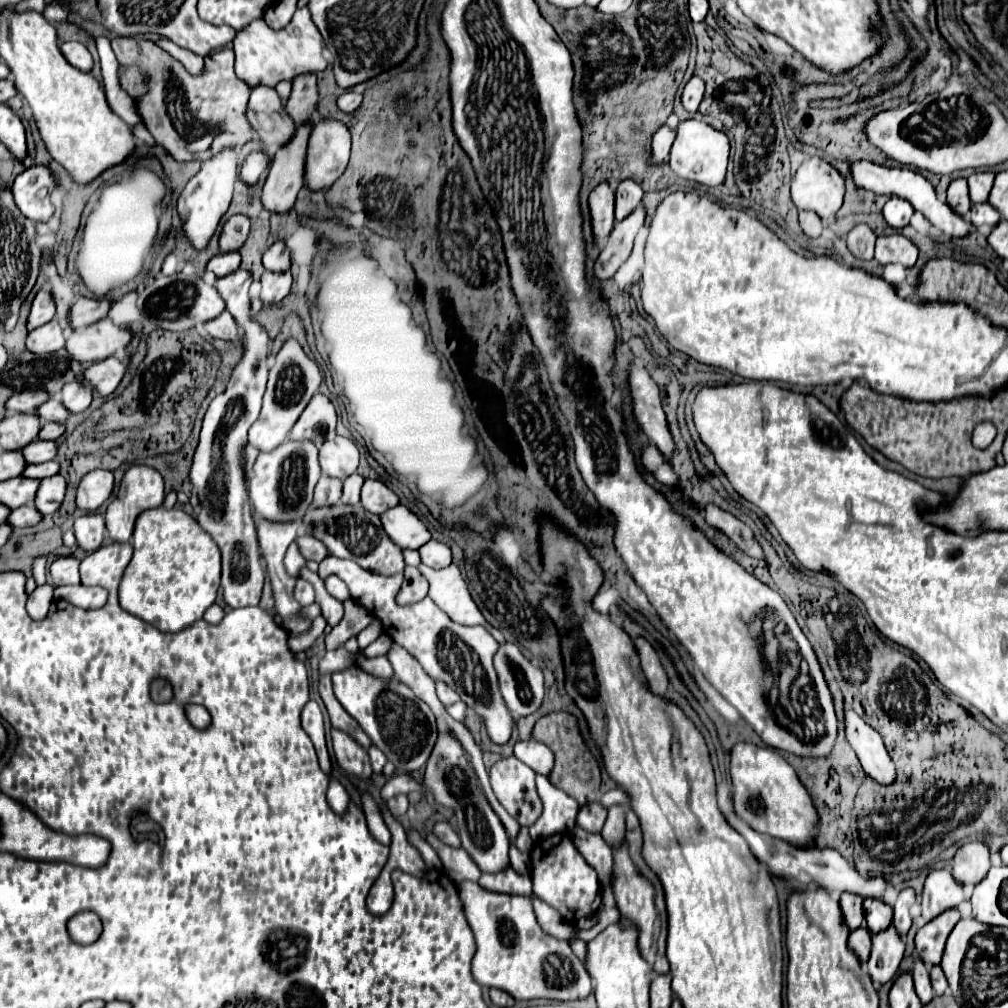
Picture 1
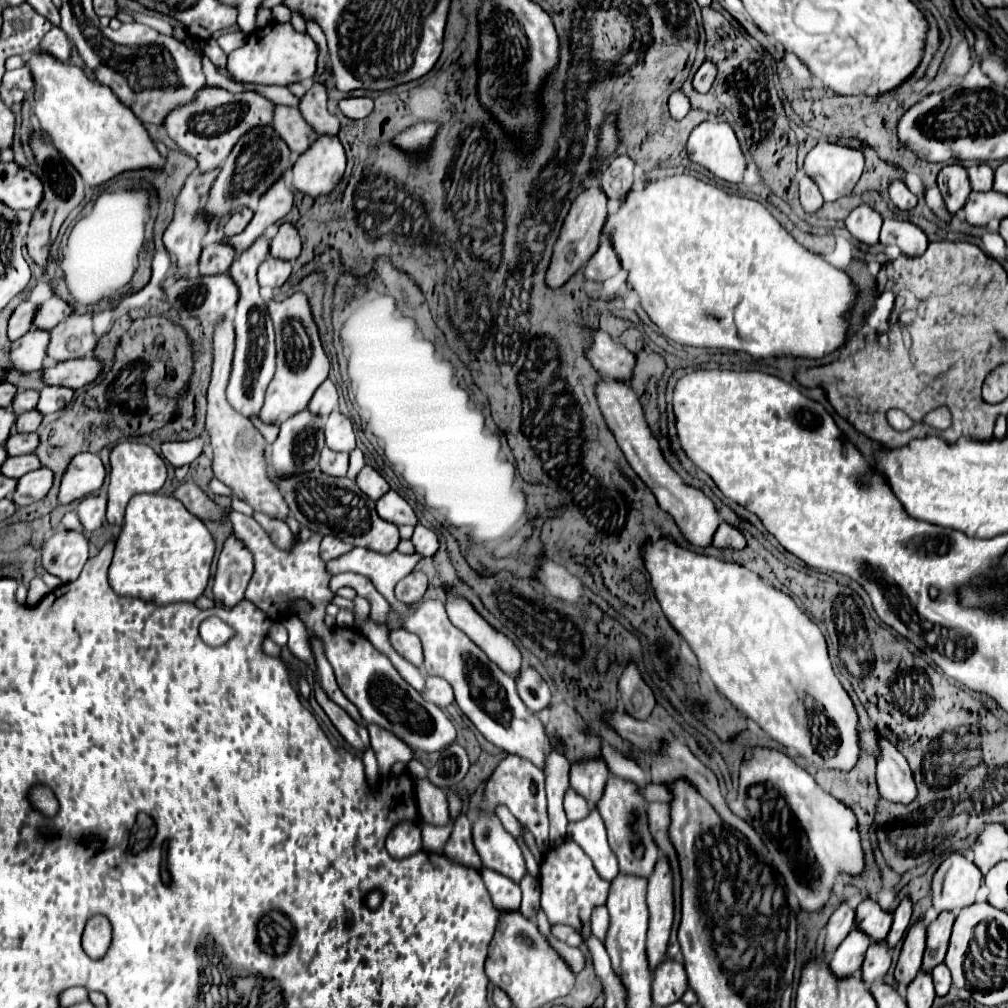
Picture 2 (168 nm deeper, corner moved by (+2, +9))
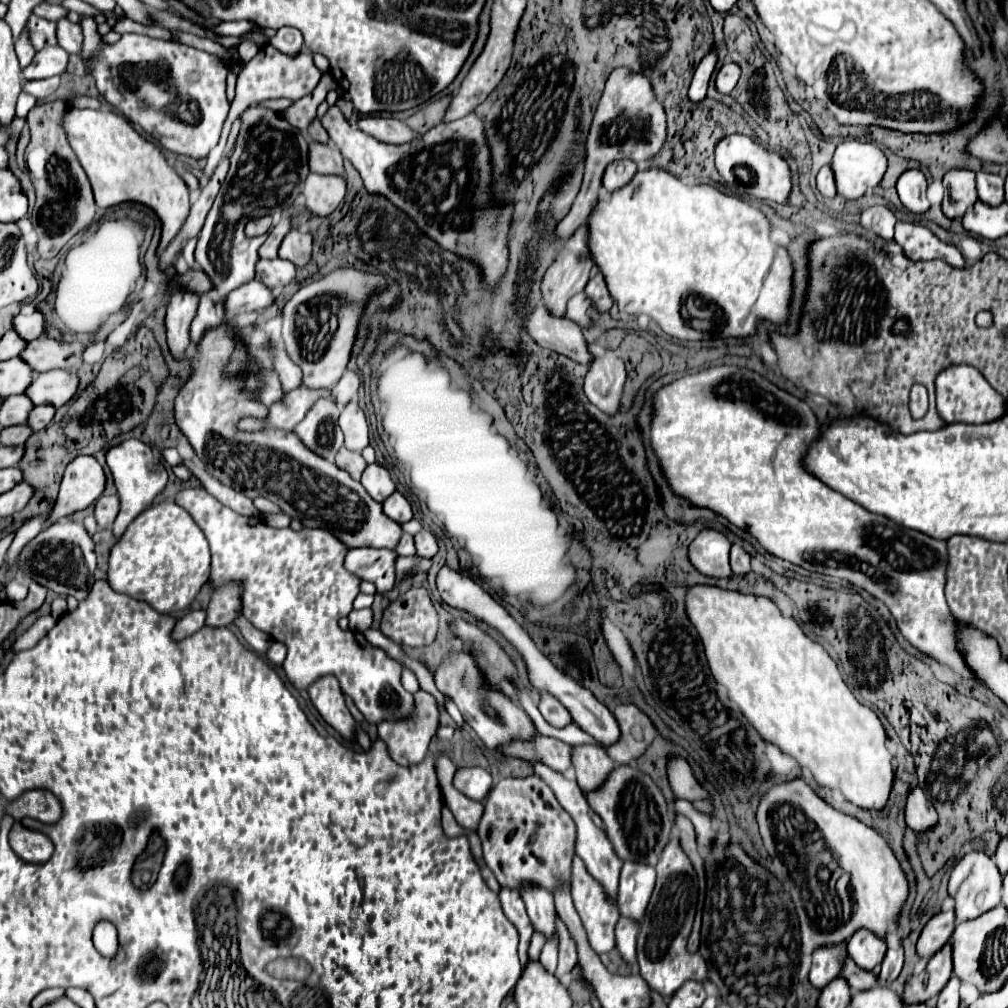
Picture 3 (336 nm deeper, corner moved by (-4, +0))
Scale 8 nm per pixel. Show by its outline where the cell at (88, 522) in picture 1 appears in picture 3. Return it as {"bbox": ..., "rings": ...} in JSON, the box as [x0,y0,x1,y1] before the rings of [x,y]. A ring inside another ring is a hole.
{"bbox":[95,495,119,529],"rings":[[[101,495],[101,497],[97,499],[95,519],[97,519],[97,523],[99,523],[99,529],[105,529],[105,527],[113,525],[117,513],[119,513],[119,497],[117,497],[117,495],[113,495],[113,497]]]}

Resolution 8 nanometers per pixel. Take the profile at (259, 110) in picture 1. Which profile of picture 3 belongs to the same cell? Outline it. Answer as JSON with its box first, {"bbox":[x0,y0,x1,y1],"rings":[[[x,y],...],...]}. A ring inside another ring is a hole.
{"bbox":[309,143,345,177],"rings":[[[311,143],[309,167],[311,167],[313,173],[319,173],[319,175],[339,175],[339,177],[345,177],[343,157],[341,157],[341,153],[333,145]]]}

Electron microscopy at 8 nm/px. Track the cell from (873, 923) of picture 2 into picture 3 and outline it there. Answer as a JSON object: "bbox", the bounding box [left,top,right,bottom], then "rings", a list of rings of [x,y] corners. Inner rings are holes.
{"bbox":[847,929,887,971],"rings":[[[859,929],[847,943],[849,957],[867,971],[873,971],[875,967],[881,965],[885,951],[887,951],[887,943],[881,941],[879,937],[875,937],[867,929]]]}

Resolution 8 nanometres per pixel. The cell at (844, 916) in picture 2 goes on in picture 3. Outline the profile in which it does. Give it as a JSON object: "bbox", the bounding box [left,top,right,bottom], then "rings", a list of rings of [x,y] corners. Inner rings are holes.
{"bbox":[809,945,845,989],"rings":[[[841,945],[817,949],[813,953],[813,965],[811,965],[811,971],[809,971],[811,985],[817,987],[817,989],[823,989],[825,985],[829,985],[829,981],[835,979],[841,971],[843,955],[845,953],[843,953]]]}

